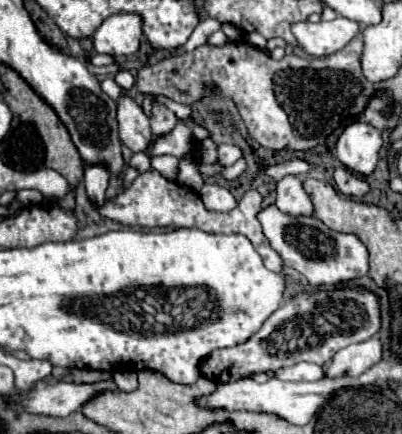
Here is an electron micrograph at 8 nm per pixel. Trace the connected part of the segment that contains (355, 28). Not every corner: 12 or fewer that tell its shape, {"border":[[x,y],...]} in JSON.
{"border":[[347,17],[299,21],[291,33],[305,53],[341,51],[359,33]]}

